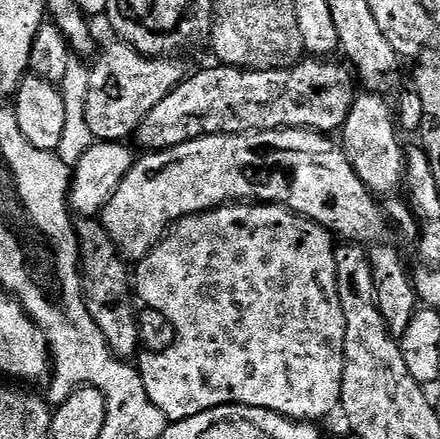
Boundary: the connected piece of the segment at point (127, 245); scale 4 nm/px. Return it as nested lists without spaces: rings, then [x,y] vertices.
[[[303,129],[248,131],[245,135],[207,135],[165,151],[153,151],[145,154],[145,159],[137,158],[133,162],[98,218],[106,233],[110,233],[116,250],[128,261],[146,258],[168,228],[187,215],[200,215],[203,211],[245,201],[280,203],[294,214],[333,232],[337,240],[352,245],[375,244],[384,231],[385,212],[376,204],[377,196],[369,191],[350,165],[343,146],[328,139],[331,138],[327,134]]]

